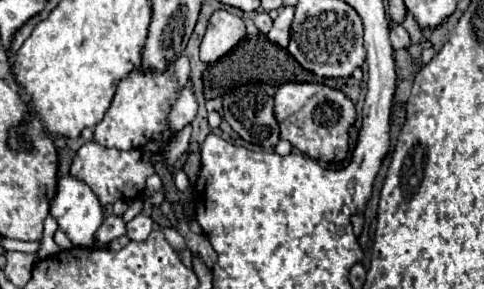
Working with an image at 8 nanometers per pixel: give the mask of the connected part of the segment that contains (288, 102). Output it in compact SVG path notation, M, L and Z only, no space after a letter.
M284 83L274 95L280 137L308 157L338 163L348 155L348 129L356 121L354 103L340 91L322 83Z

